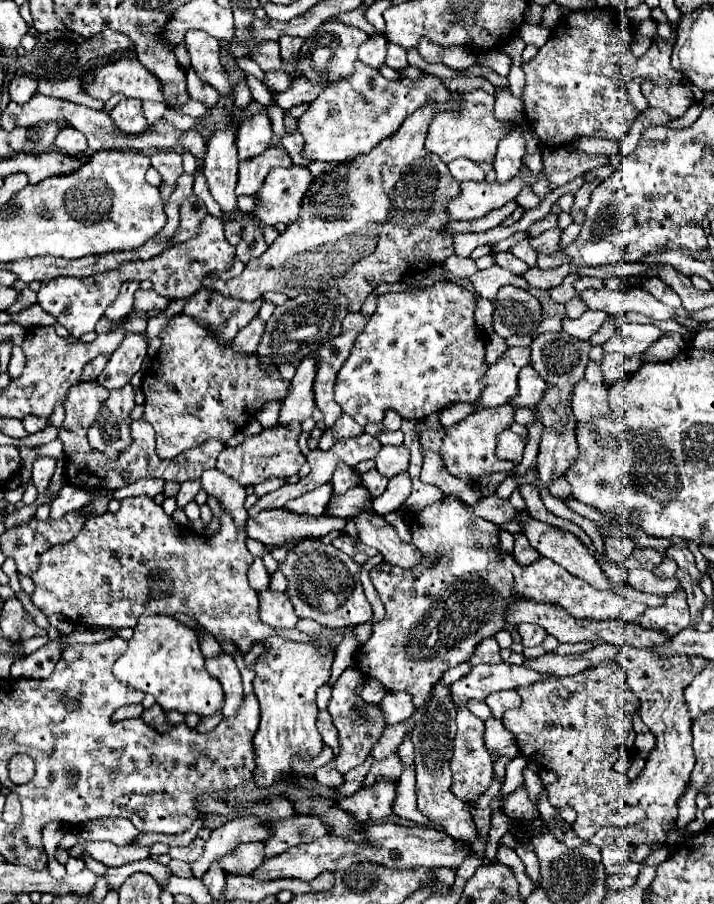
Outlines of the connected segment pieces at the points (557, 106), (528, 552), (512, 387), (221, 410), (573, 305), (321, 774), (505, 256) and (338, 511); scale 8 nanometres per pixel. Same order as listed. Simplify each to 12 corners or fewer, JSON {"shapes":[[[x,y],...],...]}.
{"shapes":[[[608,10],[564,16],[524,64],[548,146],[622,140],[626,84],[674,86],[670,40],[636,58]],[[522,532],[514,534],[514,558],[522,566],[540,558]],[[508,348],[484,376],[482,408],[508,404],[530,348]],[[186,314],[160,332],[142,420],[160,458],[224,444],[288,394]],[[582,298],[566,304],[568,318],[580,318],[586,310]],[[334,762],[316,770],[316,780],[324,786],[338,788],[344,776]],[[512,252],[494,254],[498,266],[514,274],[528,272],[528,264],[522,264]],[[364,486],[332,496],[326,514],[354,518],[372,496]]]}

